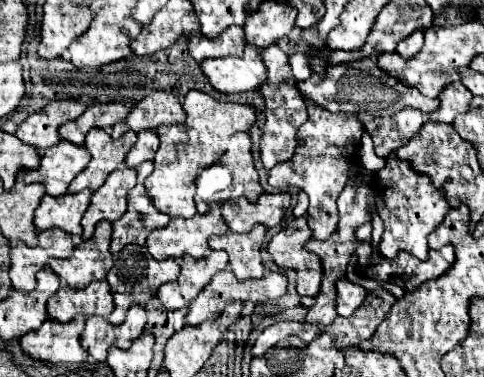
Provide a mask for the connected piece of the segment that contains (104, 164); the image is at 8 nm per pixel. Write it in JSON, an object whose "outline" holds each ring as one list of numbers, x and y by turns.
{"outline":[[103,128,91,130,85,138,85,146,91,152,91,162,87,168,71,182,69,192,81,192,83,188,97,190,105,178,119,168,125,168,125,156,129,148,137,142,137,132,125,132,121,138,111,138,111,134]]}

